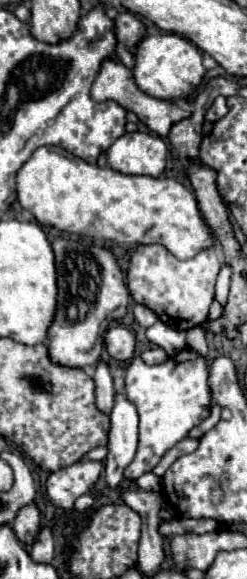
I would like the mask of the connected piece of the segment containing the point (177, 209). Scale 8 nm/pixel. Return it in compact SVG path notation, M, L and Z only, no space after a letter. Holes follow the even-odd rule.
M42 146L38 148L30 160L16 174L16 190L18 202L24 210L30 210L36 220L44 226L54 226L66 234L80 234L90 238L108 238L120 244L164 244L176 258L192 258L204 248L216 244L212 232L202 220L194 194L184 188L178 180L172 178L152 178L152 176L126 176L112 168L100 168L96 164L88 164L86 160L56 148ZM122 198L132 198L132 212L124 206Z

